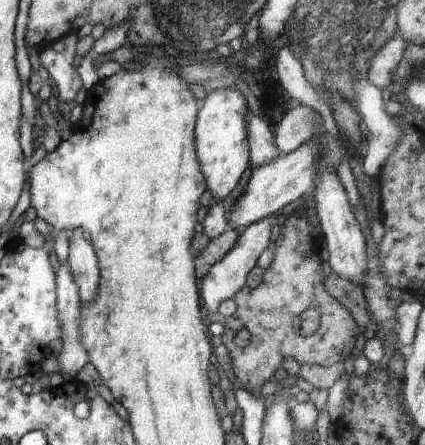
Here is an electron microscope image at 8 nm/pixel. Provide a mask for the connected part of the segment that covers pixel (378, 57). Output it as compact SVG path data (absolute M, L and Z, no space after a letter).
M396 34L392 39L386 41L386 44L380 50L377 50L375 57L372 59L368 78L381 91L394 82L393 73L407 44L400 34Z

